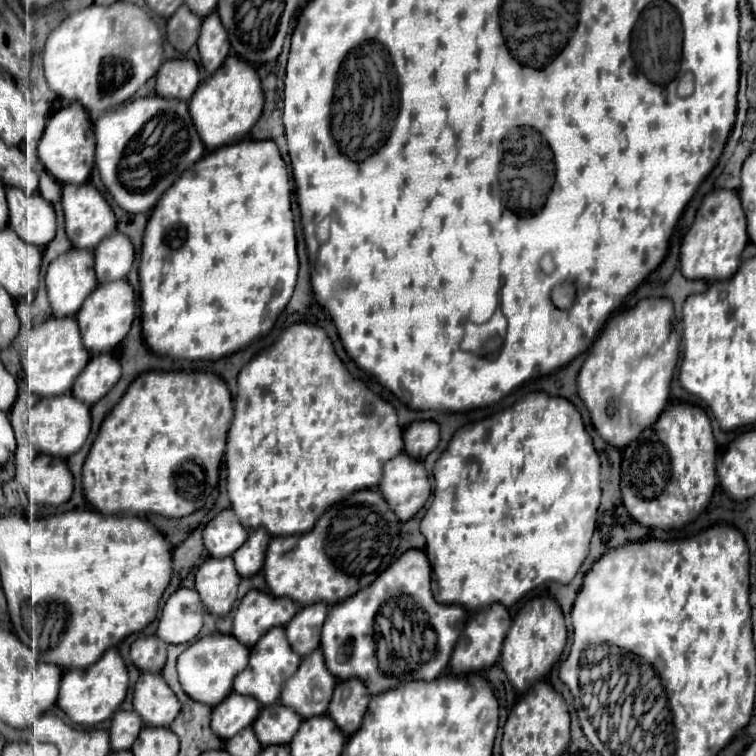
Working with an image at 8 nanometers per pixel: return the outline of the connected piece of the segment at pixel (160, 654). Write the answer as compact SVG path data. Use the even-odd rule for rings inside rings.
M155 635L139 637L131 645L131 661L141 671L161 673L165 661L167 661L167 645Z

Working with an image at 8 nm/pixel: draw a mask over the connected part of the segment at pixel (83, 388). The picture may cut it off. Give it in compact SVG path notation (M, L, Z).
M103 353L91 357L89 365L85 367L85 373L77 377L71 393L85 405L93 405L99 399L103 399L117 385L119 379L121 379L119 361L111 353Z

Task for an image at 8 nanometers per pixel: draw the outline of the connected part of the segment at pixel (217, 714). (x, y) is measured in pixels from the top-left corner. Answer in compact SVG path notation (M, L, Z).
M231 693L223 703L213 707L213 719L211 729L221 737L223 741L235 737L241 729L251 727L257 719L261 707L253 697L241 697L239 693Z

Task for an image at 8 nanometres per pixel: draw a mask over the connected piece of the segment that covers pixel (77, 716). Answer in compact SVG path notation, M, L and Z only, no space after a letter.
M109 649L89 669L69 669L63 673L57 705L73 723L83 727L93 727L109 719L119 709L119 705L125 701L127 689L129 689L129 677L125 663L115 649Z

